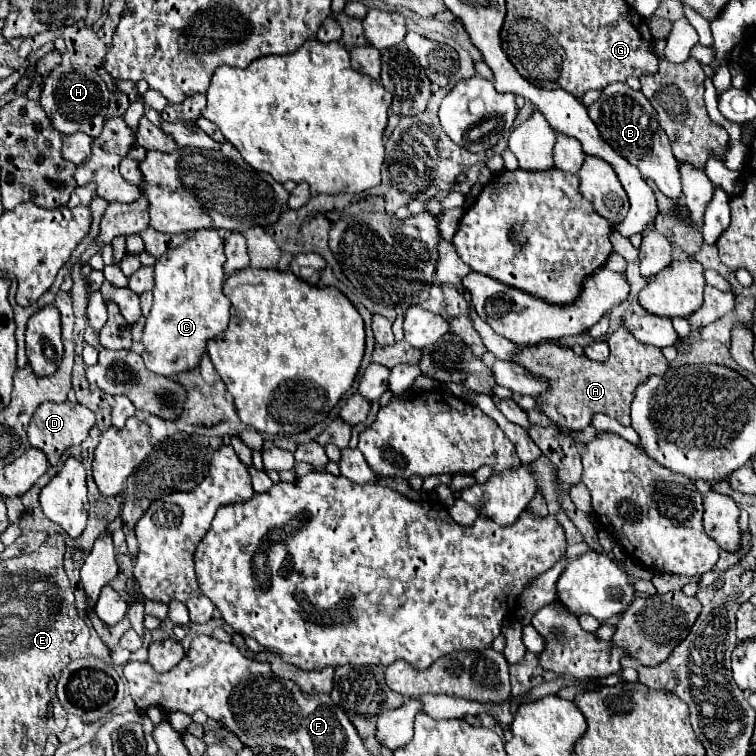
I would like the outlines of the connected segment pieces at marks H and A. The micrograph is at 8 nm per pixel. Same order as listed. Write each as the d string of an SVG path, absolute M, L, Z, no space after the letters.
M57 65L43 83L39 103L59 133L71 135L71 133L83 131L95 139L103 131L109 99L111 99L111 93L109 93L105 81L101 79L101 75L97 75L89 67Z
M625 327L611 333L609 349L611 355L603 363L591 361L585 355L579 357L573 353L573 349L561 349L555 343L539 343L515 351L513 363L551 383L549 389L537 397L541 403L539 411L547 415L563 435L589 427L595 413L609 415L621 425L629 425L629 407L635 397L635 389L651 375L663 375L669 369L661 349L637 341Z

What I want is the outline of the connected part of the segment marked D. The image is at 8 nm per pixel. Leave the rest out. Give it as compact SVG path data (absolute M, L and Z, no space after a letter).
M71 401L43 403L41 407L37 407L29 423L29 445L43 451L49 459L49 465L55 467L65 449L69 449L71 445L81 445L87 439L93 423L95 423L95 415L87 407L81 407L79 403L71 403Z

